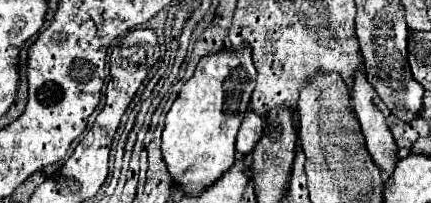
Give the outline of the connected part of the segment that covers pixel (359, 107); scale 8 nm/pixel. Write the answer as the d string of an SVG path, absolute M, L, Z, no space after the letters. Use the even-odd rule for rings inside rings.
M360 69L354 77L354 91L352 91L352 107L358 117L362 135L366 139L366 149L370 151L372 161L378 169L382 169L386 175L392 175L396 163L398 163L398 147L396 141L382 117L382 113L372 105L374 87L366 81L364 71Z

